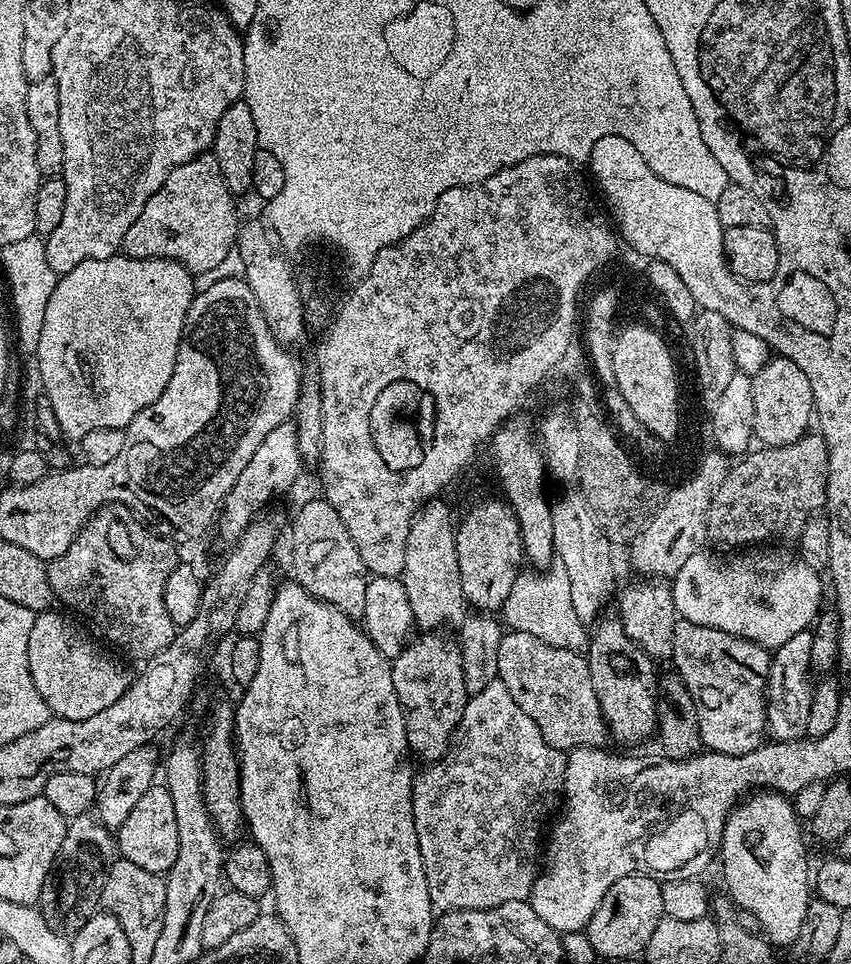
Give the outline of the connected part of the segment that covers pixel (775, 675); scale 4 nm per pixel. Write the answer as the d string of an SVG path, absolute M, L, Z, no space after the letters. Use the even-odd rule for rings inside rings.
M811 631L794 634L787 642L771 653L772 665L766 677L766 699L768 701L768 727L771 739L798 740L808 736L806 721L810 718L810 704L814 691L813 681L808 681L810 666Z

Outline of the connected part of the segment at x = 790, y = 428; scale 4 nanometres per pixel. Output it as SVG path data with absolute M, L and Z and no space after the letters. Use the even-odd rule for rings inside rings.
M773 355L765 364L765 368L759 370L752 377L752 389L754 390L754 437L765 448L777 448L778 446L790 446L792 442L798 442L798 438L809 435L814 424L814 409L812 407L812 391L810 390L810 378L802 374L802 366L794 366L790 358Z

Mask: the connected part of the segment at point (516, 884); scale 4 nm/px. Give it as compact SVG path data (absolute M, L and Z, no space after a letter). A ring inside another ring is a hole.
M497 679L486 686L486 690L478 690L478 694L469 696L466 710L462 710L462 722L458 722L448 753L440 760L429 763L415 773L412 782L412 813L414 826L418 834L418 846L422 850L422 866L426 870L426 886L430 890L430 902L437 913L443 914L454 910L486 910L494 906L502 906L502 902L511 900L528 900L536 881L538 861L542 856L542 832L540 827L548 815L551 817L557 811L558 801L564 790L564 775L566 774L567 755L561 749L550 746L546 738L542 738L542 730L534 726L534 718L514 702L510 690L501 680Z

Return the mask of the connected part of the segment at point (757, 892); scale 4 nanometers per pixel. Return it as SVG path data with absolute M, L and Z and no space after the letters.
M756 790L743 797L732 809L724 823L724 837L720 839L718 856L724 859L727 895L737 909L749 911L759 919L763 935L773 946L791 946L800 937L802 924L806 922L810 899L810 864L808 868L808 852L804 849L804 836L800 833L800 827L802 821L796 815L795 803L789 797L782 792Z

